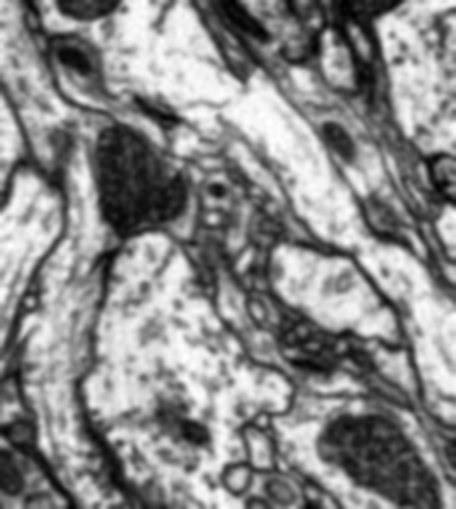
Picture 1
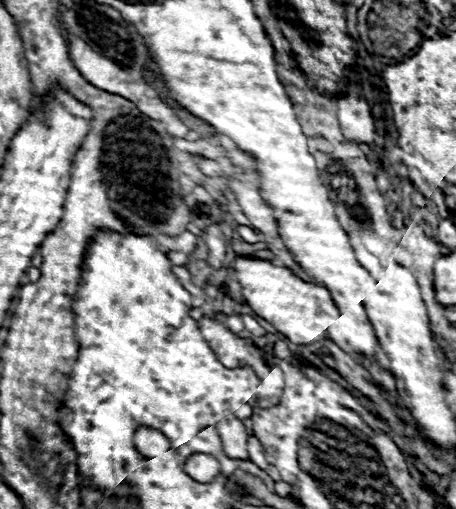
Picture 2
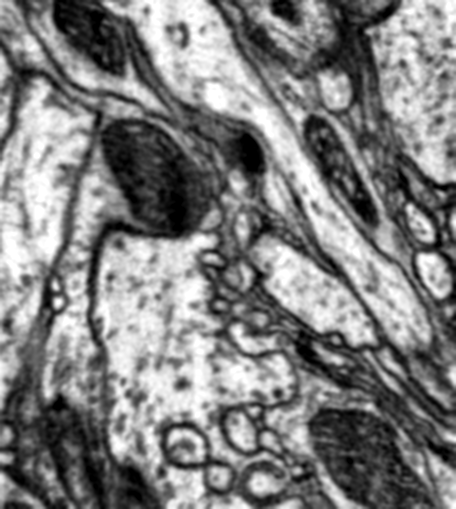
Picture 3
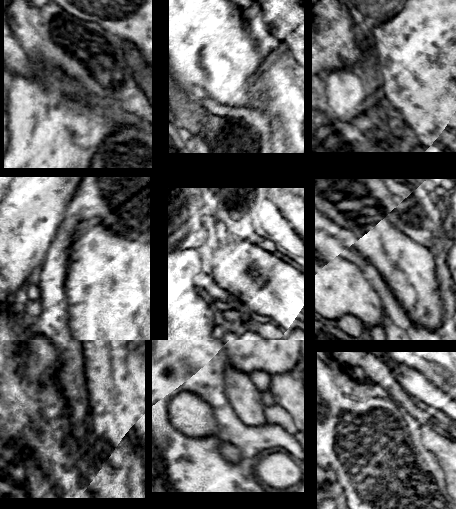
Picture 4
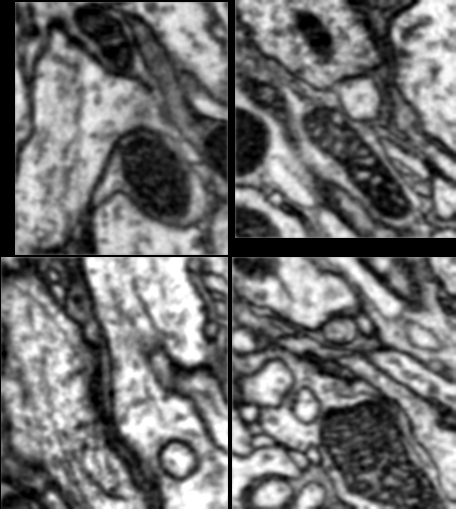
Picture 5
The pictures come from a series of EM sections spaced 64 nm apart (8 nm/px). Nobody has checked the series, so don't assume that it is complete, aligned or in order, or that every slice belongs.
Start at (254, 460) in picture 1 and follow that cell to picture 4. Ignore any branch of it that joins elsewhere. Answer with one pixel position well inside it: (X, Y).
(247, 400)

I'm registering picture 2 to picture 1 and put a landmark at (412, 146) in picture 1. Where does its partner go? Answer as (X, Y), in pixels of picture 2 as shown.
(414, 197)

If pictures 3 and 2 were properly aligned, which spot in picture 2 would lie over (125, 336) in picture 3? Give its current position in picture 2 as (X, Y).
(107, 332)

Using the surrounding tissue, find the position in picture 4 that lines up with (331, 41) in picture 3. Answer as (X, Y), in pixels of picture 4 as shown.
(338, 35)

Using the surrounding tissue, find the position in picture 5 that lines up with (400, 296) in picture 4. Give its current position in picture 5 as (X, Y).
(388, 294)

